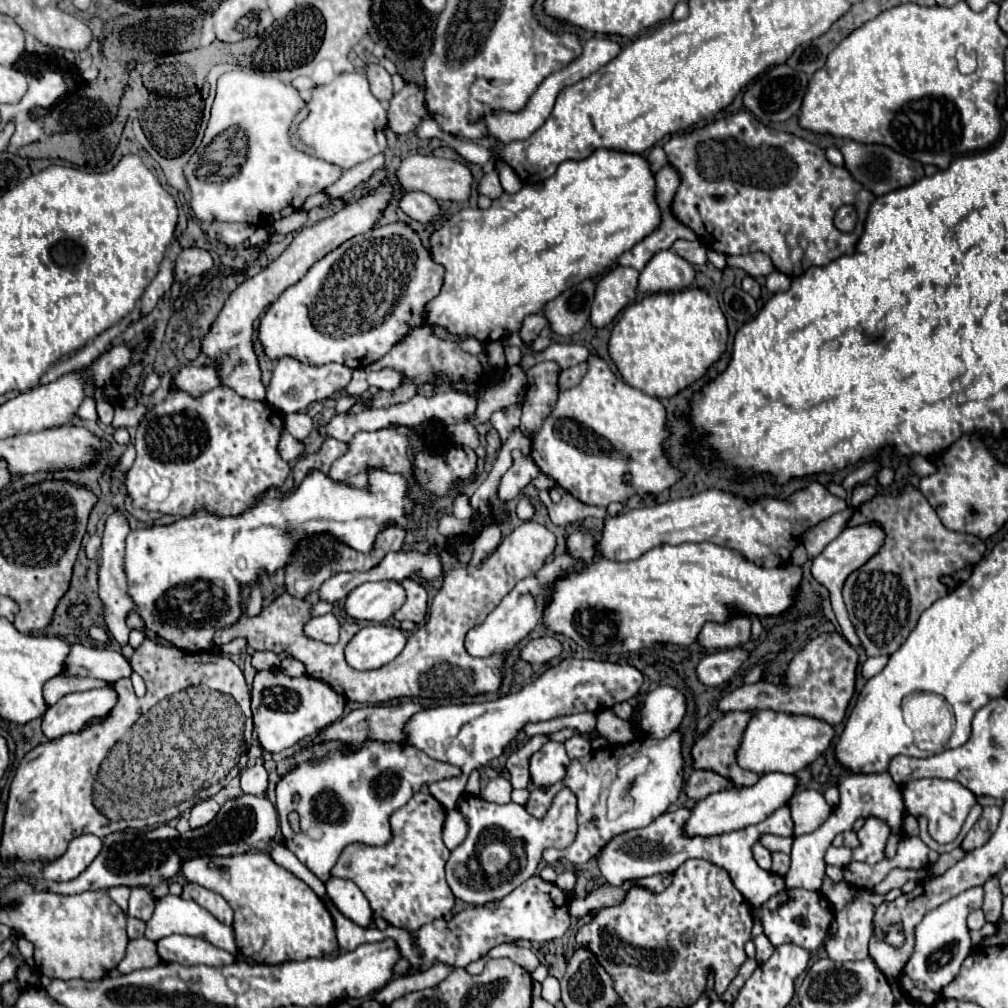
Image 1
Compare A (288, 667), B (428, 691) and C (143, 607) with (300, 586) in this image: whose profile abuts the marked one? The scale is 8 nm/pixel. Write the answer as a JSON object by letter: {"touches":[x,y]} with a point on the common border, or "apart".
{"A":"apart","B":{"touches":[293,595]},"C":{"touches":[343,543]}}

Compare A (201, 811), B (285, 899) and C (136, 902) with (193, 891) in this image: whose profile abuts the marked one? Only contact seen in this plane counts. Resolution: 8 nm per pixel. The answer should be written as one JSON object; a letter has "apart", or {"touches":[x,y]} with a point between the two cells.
{"A":"apart","B":{"touches":[216,893]},"C":"apart"}

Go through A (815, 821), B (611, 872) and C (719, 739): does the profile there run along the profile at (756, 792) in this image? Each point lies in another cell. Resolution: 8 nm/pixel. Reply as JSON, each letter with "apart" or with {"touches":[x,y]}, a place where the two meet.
{"A":{"touches":[791,797]},"B":{"touches":[724,833]},"C":{"touches":[745,786]}}

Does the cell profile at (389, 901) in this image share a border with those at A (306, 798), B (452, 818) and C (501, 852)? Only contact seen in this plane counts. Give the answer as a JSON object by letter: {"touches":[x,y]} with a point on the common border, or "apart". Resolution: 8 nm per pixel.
{"A":{"touches":[375,845]},"B":{"touches":[441,833]},"C":{"touches":[445,877]}}

